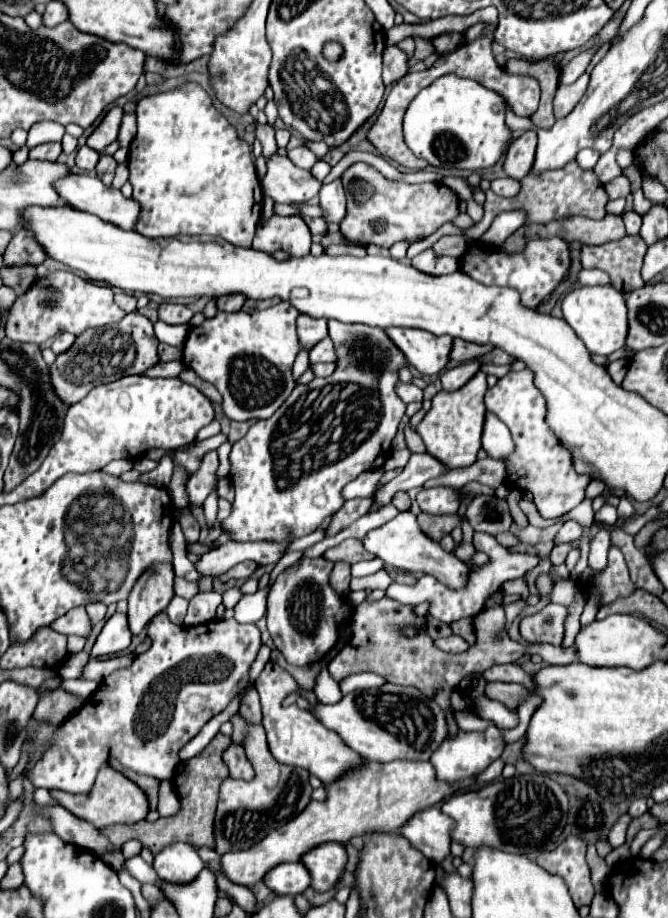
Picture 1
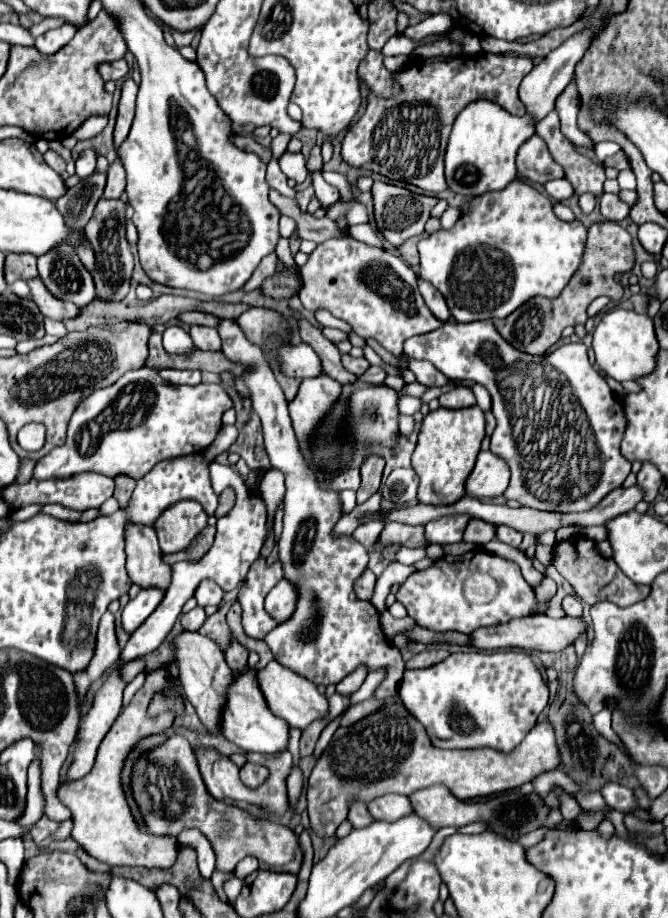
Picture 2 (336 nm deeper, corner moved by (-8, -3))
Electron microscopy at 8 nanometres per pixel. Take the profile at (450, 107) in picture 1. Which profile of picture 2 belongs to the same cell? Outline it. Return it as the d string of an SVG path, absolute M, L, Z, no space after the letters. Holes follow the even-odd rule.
M477 100L463 108L453 124L445 154L445 178L449 190L463 196L481 196L491 190L503 190L517 178L515 156L519 146L535 134L531 116L517 118L491 100Z

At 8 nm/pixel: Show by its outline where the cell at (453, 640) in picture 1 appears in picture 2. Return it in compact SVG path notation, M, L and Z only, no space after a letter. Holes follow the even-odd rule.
M425 650L425 652L417 654L417 656L413 656L413 658L405 664L405 668L407 668L407 670L429 668L429 666L433 666L433 664L437 664L437 662L441 662L441 660L445 660L447 656L449 656L447 650Z

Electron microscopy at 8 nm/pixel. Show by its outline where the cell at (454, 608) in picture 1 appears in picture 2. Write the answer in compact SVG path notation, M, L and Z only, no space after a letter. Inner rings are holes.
M473 550L465 556L443 556L435 560L429 568L413 572L405 584L399 586L395 594L397 602L401 602L407 608L407 614L423 628L433 632L463 632L471 634L473 630L489 624L503 624L505 620L519 618L519 616L531 616L531 614L543 614L547 604L539 602L535 598L533 588L525 582L521 576L521 570L517 564L501 560L497 556L489 556L483 550ZM471 560L473 560L473 572L485 570L499 582L499 594L489 604L469 604L463 598L463 580L471 574Z

